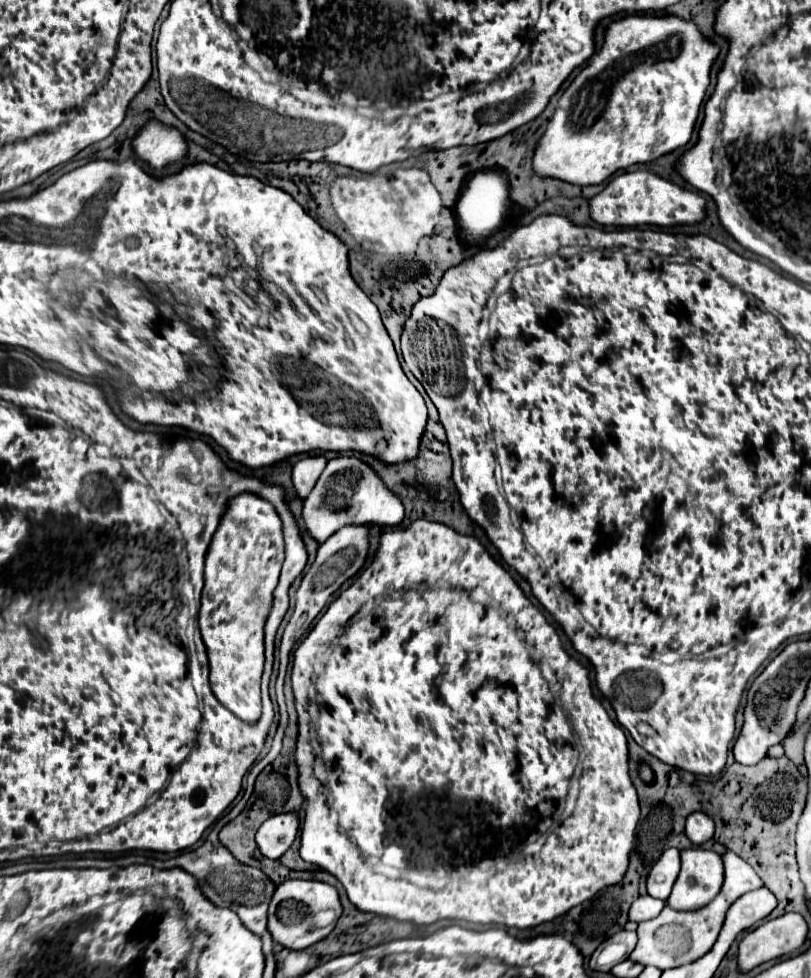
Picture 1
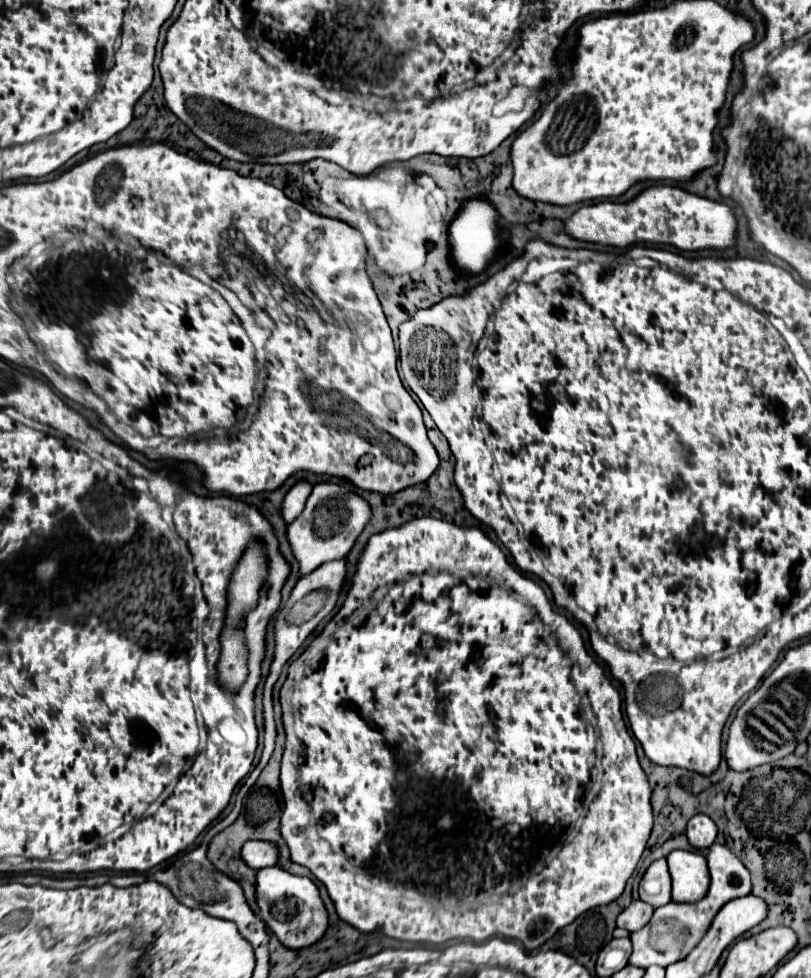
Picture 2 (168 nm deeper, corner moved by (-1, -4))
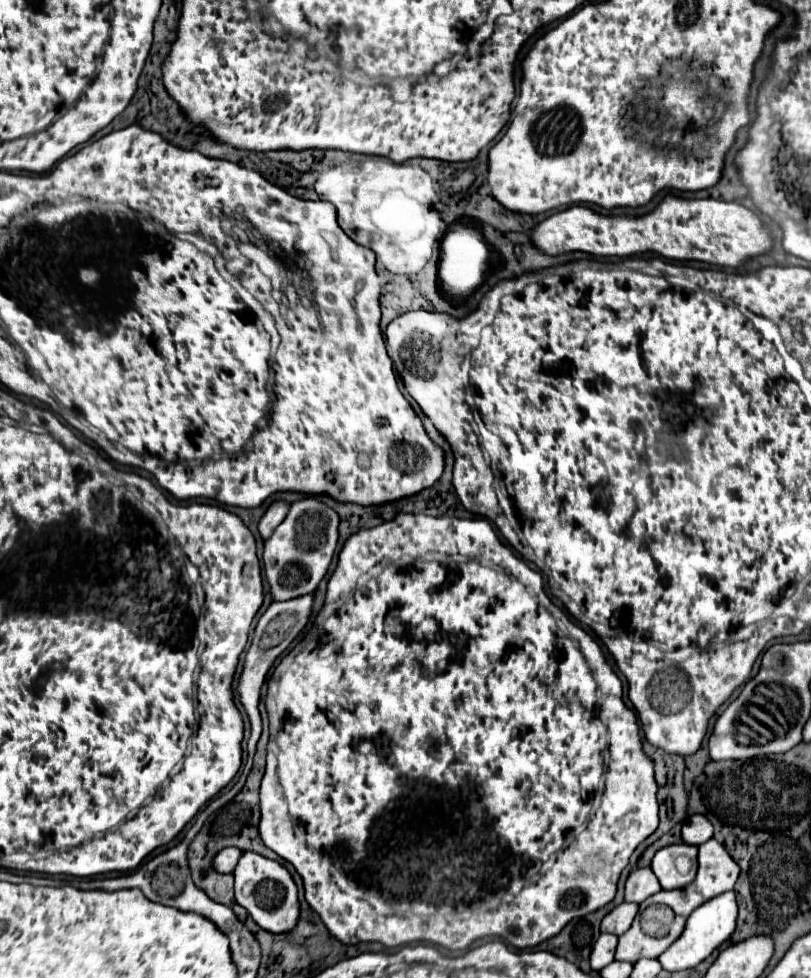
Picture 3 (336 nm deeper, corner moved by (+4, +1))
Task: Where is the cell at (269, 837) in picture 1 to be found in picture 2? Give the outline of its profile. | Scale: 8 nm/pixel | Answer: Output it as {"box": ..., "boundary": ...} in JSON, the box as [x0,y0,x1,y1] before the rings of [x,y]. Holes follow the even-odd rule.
{"box":[239,840,277,870],"boundary":[[[259,840],[245,842],[239,856],[245,866],[251,866],[255,870],[265,866],[275,866],[277,862],[277,850],[273,842],[259,842]]]}

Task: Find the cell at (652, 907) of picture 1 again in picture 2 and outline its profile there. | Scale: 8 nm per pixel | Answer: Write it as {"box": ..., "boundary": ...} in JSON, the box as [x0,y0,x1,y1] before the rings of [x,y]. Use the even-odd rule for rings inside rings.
{"box":[617,900,653,932],"boundary":[[[633,900],[619,916],[617,916],[617,928],[625,928],[629,932],[637,932],[643,928],[653,916],[653,906],[647,906],[641,900]]]}

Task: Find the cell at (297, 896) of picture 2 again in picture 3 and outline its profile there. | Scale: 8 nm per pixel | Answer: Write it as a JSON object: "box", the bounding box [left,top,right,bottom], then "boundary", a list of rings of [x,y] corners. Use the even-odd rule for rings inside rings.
{"box":[234,851,300,935],"boundary":[[[246,851],[234,869],[234,879],[236,903],[240,903],[262,929],[278,935],[288,933],[298,925],[300,919],[298,885],[294,883],[290,871],[282,863]]]}

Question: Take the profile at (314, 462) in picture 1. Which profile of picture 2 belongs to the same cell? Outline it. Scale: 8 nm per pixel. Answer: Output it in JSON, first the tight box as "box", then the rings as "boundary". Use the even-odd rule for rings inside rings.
{"box":[281,482,311,524],"boundary":[[[297,482],[287,492],[287,496],[283,498],[283,504],[281,504],[281,516],[283,516],[285,524],[291,524],[299,516],[299,512],[303,512],[309,492],[311,492],[311,486],[307,482]]]}

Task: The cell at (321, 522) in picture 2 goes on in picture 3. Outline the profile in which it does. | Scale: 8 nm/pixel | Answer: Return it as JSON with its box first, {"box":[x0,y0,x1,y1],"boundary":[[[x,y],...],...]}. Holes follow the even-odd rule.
{"box":[264,495,338,601],"boundary":[[[306,495],[298,503],[292,503],[286,519],[264,543],[264,573],[274,601],[300,597],[318,587],[330,567],[338,543],[338,525],[338,513],[316,495]]]}

